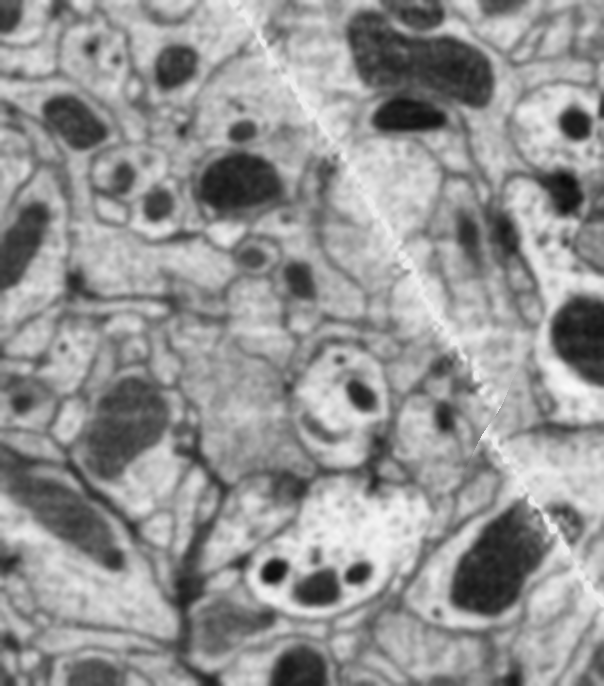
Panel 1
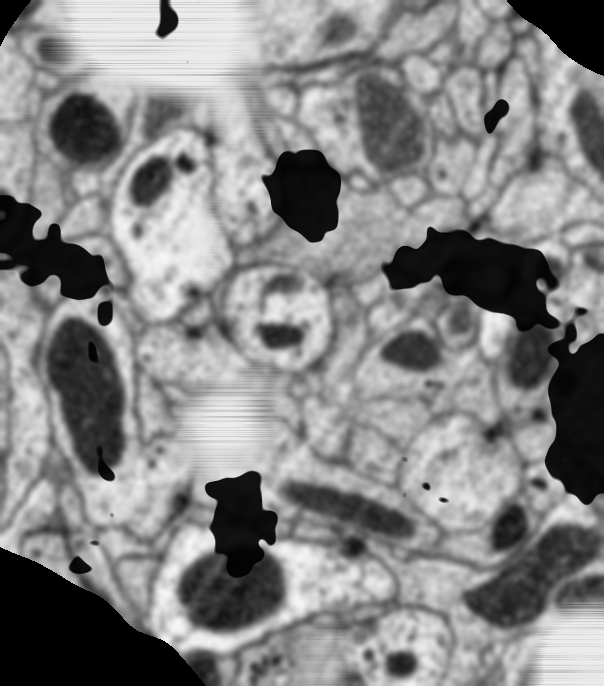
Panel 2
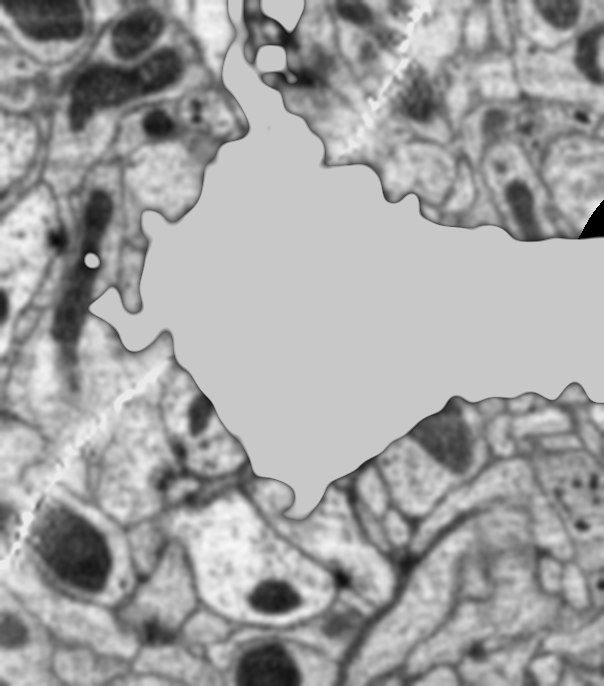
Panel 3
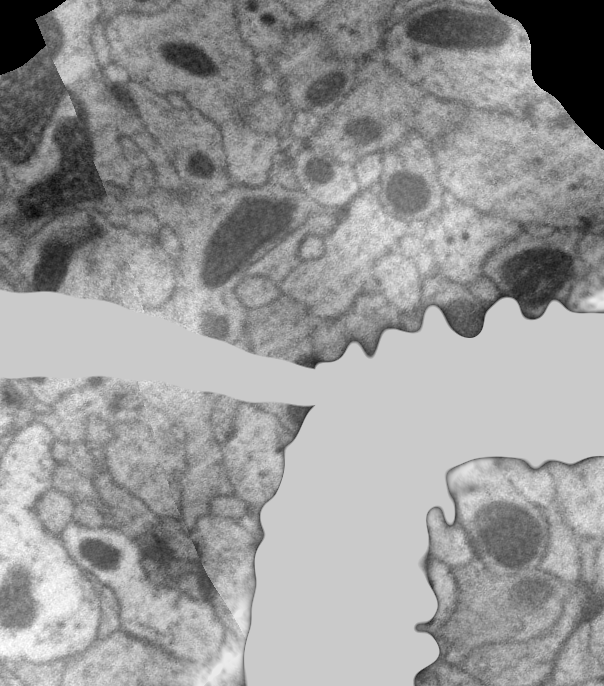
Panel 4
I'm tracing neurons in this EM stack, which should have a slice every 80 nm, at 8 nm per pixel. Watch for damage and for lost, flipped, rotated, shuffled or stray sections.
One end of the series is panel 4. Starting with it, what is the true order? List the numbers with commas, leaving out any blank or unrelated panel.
4, 1, 2, 3

